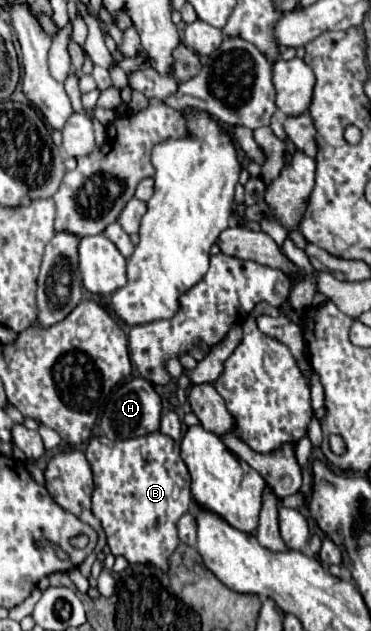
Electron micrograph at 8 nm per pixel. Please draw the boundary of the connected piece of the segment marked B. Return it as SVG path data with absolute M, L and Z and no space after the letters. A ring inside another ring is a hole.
M160 434L128 440L92 438L86 446L86 460L94 474L92 512L102 522L110 552L130 562L168 568L168 556L180 544L176 522L190 508L190 474L180 458L180 446Z

